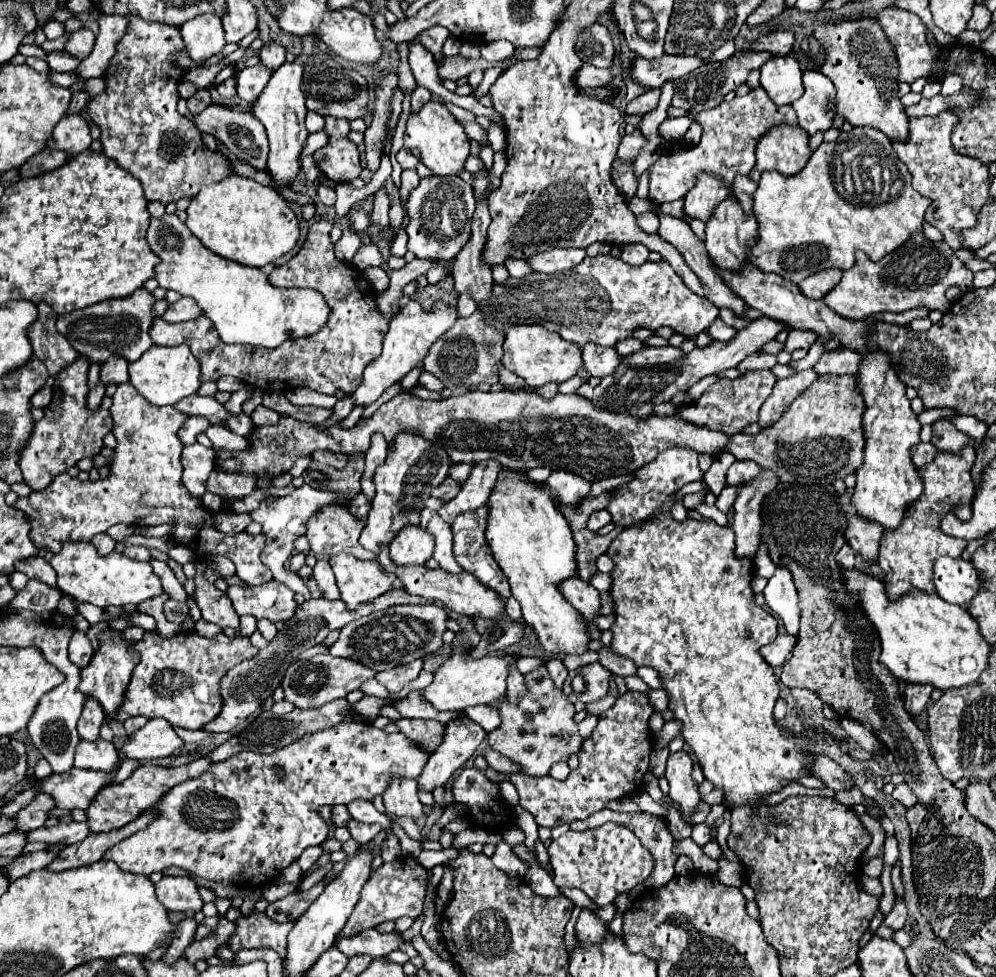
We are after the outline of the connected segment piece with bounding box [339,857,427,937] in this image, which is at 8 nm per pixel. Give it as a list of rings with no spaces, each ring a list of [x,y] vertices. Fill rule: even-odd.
[[[399,857],[391,863],[383,863],[379,869],[373,871],[371,879],[361,891],[359,903],[355,905],[349,921],[341,929],[339,937],[353,937],[365,929],[373,929],[383,921],[395,921],[403,915],[417,919],[423,911],[425,901],[425,887],[427,887],[427,871],[417,863],[413,857]]]

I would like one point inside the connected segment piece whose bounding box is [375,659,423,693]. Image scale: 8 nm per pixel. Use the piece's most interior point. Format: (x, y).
(396, 679)

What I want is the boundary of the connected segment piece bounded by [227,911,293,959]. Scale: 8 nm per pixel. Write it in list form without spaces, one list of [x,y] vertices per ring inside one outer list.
[[[253,911],[249,917],[241,915],[235,921],[237,929],[227,941],[227,947],[237,953],[239,949],[273,949],[283,959],[287,955],[287,935],[293,929],[293,921],[277,923],[271,921],[265,913]]]

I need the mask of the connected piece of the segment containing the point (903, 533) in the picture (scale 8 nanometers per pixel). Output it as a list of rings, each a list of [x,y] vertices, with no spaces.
[[[967,445],[959,453],[937,451],[931,463],[917,469],[923,481],[921,497],[907,507],[901,525],[895,529],[885,529],[879,541],[879,565],[885,571],[885,585],[891,601],[899,599],[913,587],[933,593],[935,589],[931,589],[931,565],[935,557],[941,555],[949,555],[955,559],[961,557],[967,541],[941,533],[939,523],[953,509],[961,519],[967,519],[971,515],[969,505],[975,493],[975,485],[971,479],[973,461],[975,461],[975,447]]]

